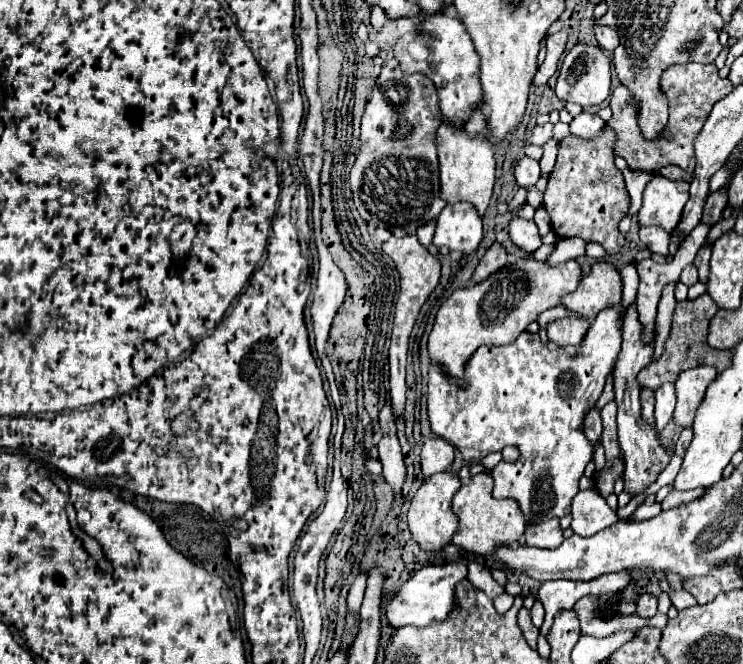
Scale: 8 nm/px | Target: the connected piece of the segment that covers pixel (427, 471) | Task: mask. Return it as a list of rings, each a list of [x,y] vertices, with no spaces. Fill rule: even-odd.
[[[435,438],[435,440],[425,440],[421,446],[419,462],[421,462],[421,474],[423,476],[433,476],[437,472],[445,472],[451,462],[453,462],[455,450],[449,442]]]

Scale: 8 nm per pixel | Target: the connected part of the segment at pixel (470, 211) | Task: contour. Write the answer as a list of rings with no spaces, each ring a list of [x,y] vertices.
[[[455,204],[443,208],[437,218],[433,244],[437,248],[459,250],[465,256],[475,254],[481,242],[481,218],[471,204]]]

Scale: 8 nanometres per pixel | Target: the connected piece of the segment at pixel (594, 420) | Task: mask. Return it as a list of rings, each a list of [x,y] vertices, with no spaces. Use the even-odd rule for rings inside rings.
[[[593,408],[589,414],[587,414],[587,418],[585,418],[585,436],[587,436],[587,440],[591,440],[593,444],[601,438],[601,416],[599,416],[599,410],[597,408]]]

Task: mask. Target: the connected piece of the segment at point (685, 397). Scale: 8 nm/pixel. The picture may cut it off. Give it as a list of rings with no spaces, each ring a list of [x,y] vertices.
[[[697,366],[691,370],[683,370],[675,382],[677,386],[677,406],[675,406],[675,414],[673,420],[679,426],[691,426],[695,412],[699,408],[699,404],[703,402],[705,390],[711,384],[711,380],[715,380],[717,370],[711,366]]]

